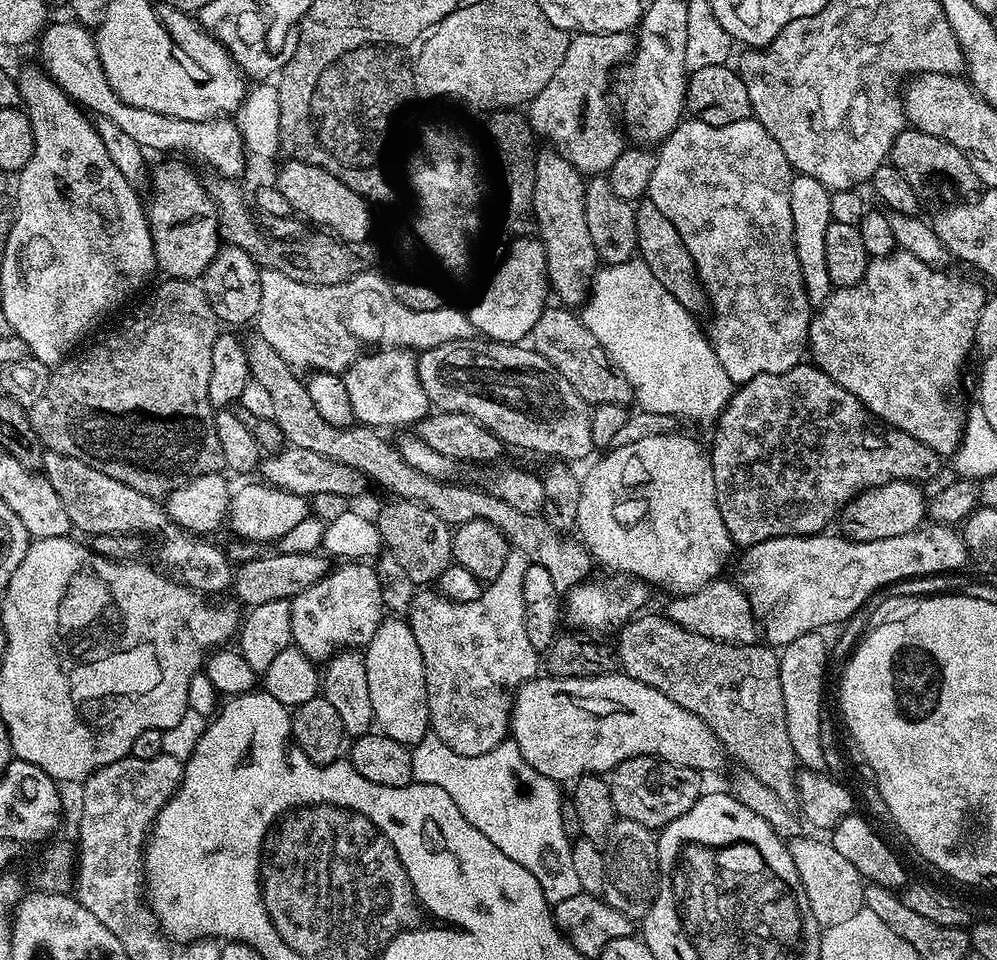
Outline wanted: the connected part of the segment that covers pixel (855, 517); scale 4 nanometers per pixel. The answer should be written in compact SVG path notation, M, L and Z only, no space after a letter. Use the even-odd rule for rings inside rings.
M895 480L889 484L879 484L877 488L868 488L865 492L859 492L852 497L838 513L839 531L847 539L860 542L874 542L878 538L898 538L898 534L914 532L921 527L926 520L926 492L919 483L911 480Z

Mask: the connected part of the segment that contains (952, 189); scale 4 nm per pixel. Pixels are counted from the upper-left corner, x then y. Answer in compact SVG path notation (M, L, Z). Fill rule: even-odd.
M908 126L904 131L894 138L894 146L890 153L890 162L898 170L902 170L902 175L910 186L921 198L936 196L941 192L944 196L956 198L972 198L981 191L980 179L974 174L974 166L966 158L958 146L950 146L942 138L934 138L934 134L926 134L922 130Z

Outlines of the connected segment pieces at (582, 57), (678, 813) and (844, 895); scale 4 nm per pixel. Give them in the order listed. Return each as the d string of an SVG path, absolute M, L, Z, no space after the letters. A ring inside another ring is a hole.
M581 32L568 42L566 58L558 66L554 78L527 105L526 115L532 130L541 141L549 140L551 147L562 150L566 162L585 178L603 177L614 166L618 154L626 147L626 136L621 125L612 117L608 105L608 83L612 71L620 63L631 61L636 50L636 39L627 32Z
M639 756L622 762L613 768L607 777L610 786L610 798L614 802L614 810L621 820L638 822L642 826L659 830L674 822L674 818L682 818L694 802L702 795L700 788L701 773L686 766L674 766L665 760L656 760L653 756Z
M806 836L793 837L788 844L788 853L794 859L799 880L806 890L810 910L813 911L815 921L821 929L842 926L854 918L864 905L866 887L864 879L858 874L858 870L855 870L854 866L833 848L831 841L806 838Z

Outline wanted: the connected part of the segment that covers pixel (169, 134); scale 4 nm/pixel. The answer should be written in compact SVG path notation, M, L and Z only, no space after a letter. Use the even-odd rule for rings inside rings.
M49 23L38 37L38 45L40 44L39 67L48 73L48 77L71 100L75 100L81 108L87 110L93 117L110 118L110 122L115 122L129 138L134 138L134 142L138 142L138 146L149 153L189 152L194 159L209 164L218 175L225 176L228 180L243 174L246 153L242 134L238 130L235 119L187 120L186 118L170 118L166 114L154 114L154 110L142 110L138 106L130 106L126 102L122 102L122 98L118 98L118 94L114 94L110 82L106 82L106 74L102 70L98 58L95 35L83 24L71 23Z

